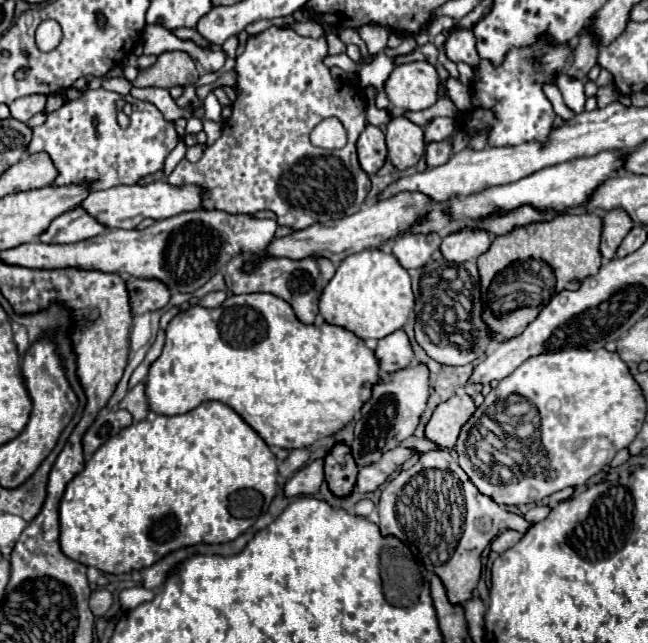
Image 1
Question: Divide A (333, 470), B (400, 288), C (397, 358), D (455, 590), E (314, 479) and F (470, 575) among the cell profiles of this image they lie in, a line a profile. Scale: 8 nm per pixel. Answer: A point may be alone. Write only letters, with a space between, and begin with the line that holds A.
A
B
C
D F
E

